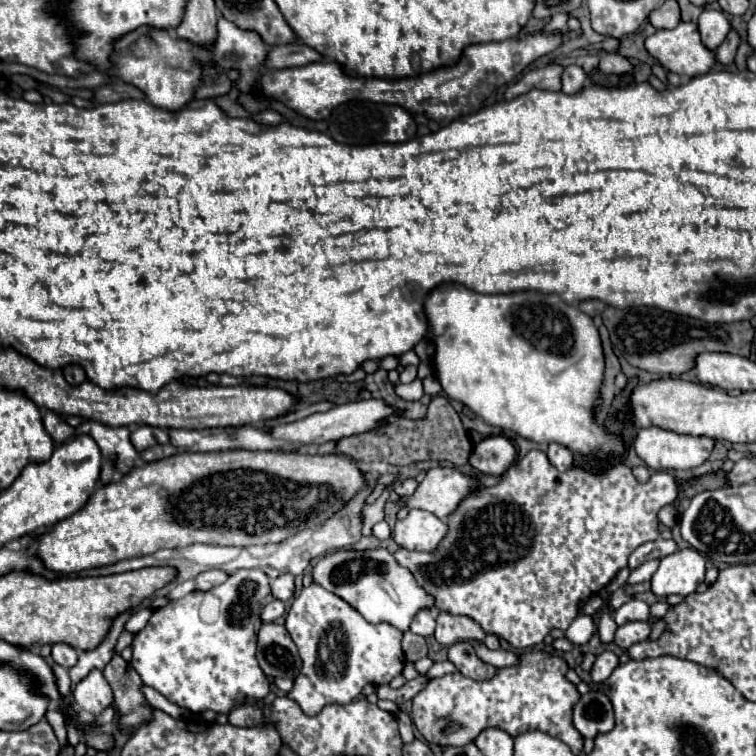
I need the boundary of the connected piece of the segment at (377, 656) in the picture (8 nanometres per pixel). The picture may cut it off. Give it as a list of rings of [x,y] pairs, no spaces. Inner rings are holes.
[[[311,583],[311,587],[303,587],[303,591],[293,601],[287,613],[285,625],[303,659],[303,669],[295,679],[289,699],[297,701],[307,715],[317,715],[327,703],[351,703],[355,697],[361,695],[361,689],[367,683],[371,685],[391,683],[391,679],[397,677],[405,667],[405,655],[401,649],[403,633],[399,629],[395,629],[389,623],[379,623],[379,625],[367,623],[357,609],[353,609],[347,601],[343,601],[335,593],[323,589],[321,585]]]

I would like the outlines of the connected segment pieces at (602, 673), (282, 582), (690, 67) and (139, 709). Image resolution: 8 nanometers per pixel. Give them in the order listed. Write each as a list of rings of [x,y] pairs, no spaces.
[[[603,651],[603,653],[597,657],[597,661],[595,661],[593,669],[591,669],[591,679],[597,681],[597,683],[605,681],[605,679],[613,673],[613,669],[615,669],[617,665],[619,665],[619,657],[617,657],[613,651]]]
[[[281,573],[277,579],[271,581],[271,591],[273,591],[273,597],[275,599],[289,601],[293,597],[293,591],[295,591],[293,575],[291,573]]]
[[[681,21],[675,29],[655,31],[645,47],[667,71],[681,77],[705,75],[715,65],[715,51],[701,43],[699,27],[691,21]]]
[[[115,655],[111,659],[111,663],[103,669],[103,675],[115,693],[115,707],[121,711],[123,731],[137,729],[151,717],[151,707],[141,693],[143,683],[139,675],[121,655]]]

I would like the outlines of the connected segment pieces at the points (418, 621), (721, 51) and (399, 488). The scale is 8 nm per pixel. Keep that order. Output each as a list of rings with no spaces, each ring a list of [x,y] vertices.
[[[421,611],[415,615],[411,623],[411,631],[423,637],[431,637],[435,631],[435,615],[431,611]]]
[[[731,29],[731,31],[729,31],[729,35],[725,37],[725,41],[717,47],[717,61],[719,61],[719,63],[723,63],[723,65],[731,63],[731,61],[735,59],[735,53],[737,53],[739,41],[741,41],[739,33],[737,33],[735,29]]]
[[[407,477],[407,479],[403,479],[403,481],[399,481],[399,483],[393,485],[393,491],[395,491],[399,497],[411,495],[415,489],[417,489],[417,481],[415,481],[413,477]]]

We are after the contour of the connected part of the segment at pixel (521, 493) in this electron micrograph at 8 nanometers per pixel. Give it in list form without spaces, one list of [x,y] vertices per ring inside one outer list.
[[[529,451],[523,459],[519,459],[517,463],[513,463],[509,467],[509,471],[505,471],[499,479],[497,485],[493,487],[479,487],[473,489],[459,505],[457,509],[447,517],[449,523],[449,531],[445,535],[445,539],[437,545],[435,551],[407,551],[407,549],[397,549],[395,551],[395,559],[403,565],[409,567],[411,573],[415,575],[415,579],[419,581],[421,587],[425,587],[437,601],[437,609],[439,611],[449,611],[453,615],[467,615],[471,619],[475,619],[485,633],[495,633],[501,639],[509,641],[513,645],[515,651],[525,651],[531,649],[535,645],[541,645],[545,635],[551,633],[551,629],[567,629],[571,625],[571,621],[583,611],[581,603],[587,601],[589,597],[597,595],[603,587],[607,587],[611,583],[611,579],[617,575],[619,569],[627,567],[627,559],[629,555],[643,543],[647,541],[655,541],[659,537],[659,519],[657,519],[657,511],[669,503],[673,503],[677,499],[677,493],[681,489],[681,485],[685,483],[695,483],[697,477],[691,479],[679,479],[667,471],[657,471],[651,475],[651,479],[647,483],[639,483],[631,469],[623,463],[615,463],[603,471],[583,471],[579,467],[569,467],[567,471],[557,471],[547,455],[543,451]]]

